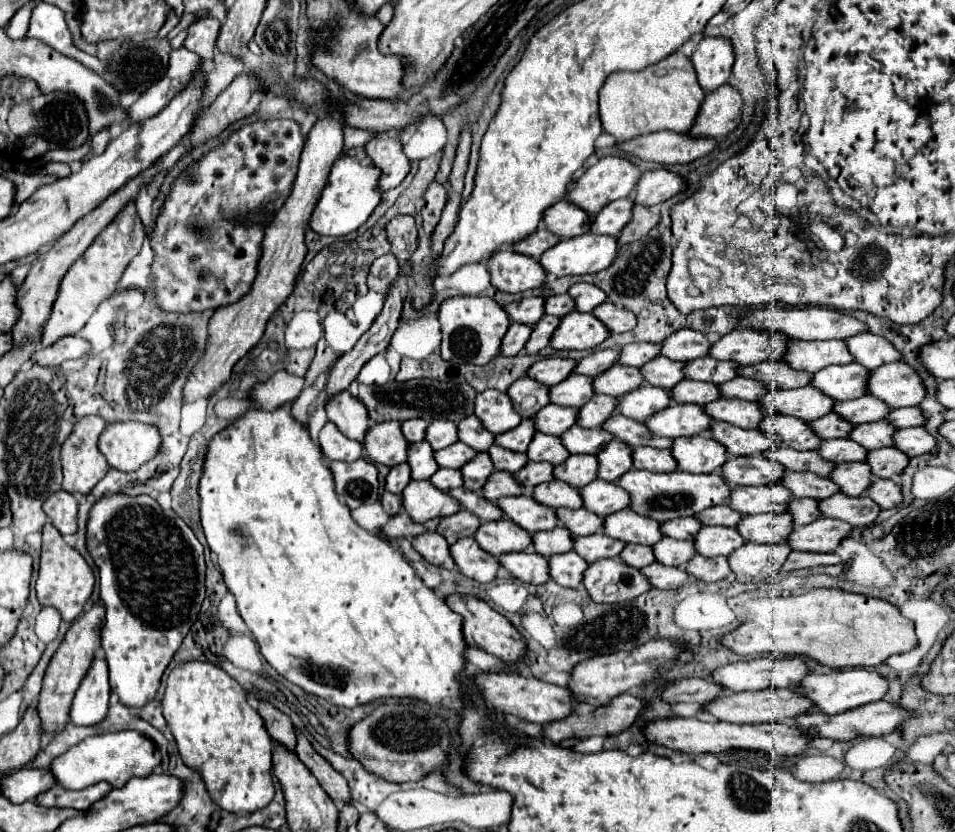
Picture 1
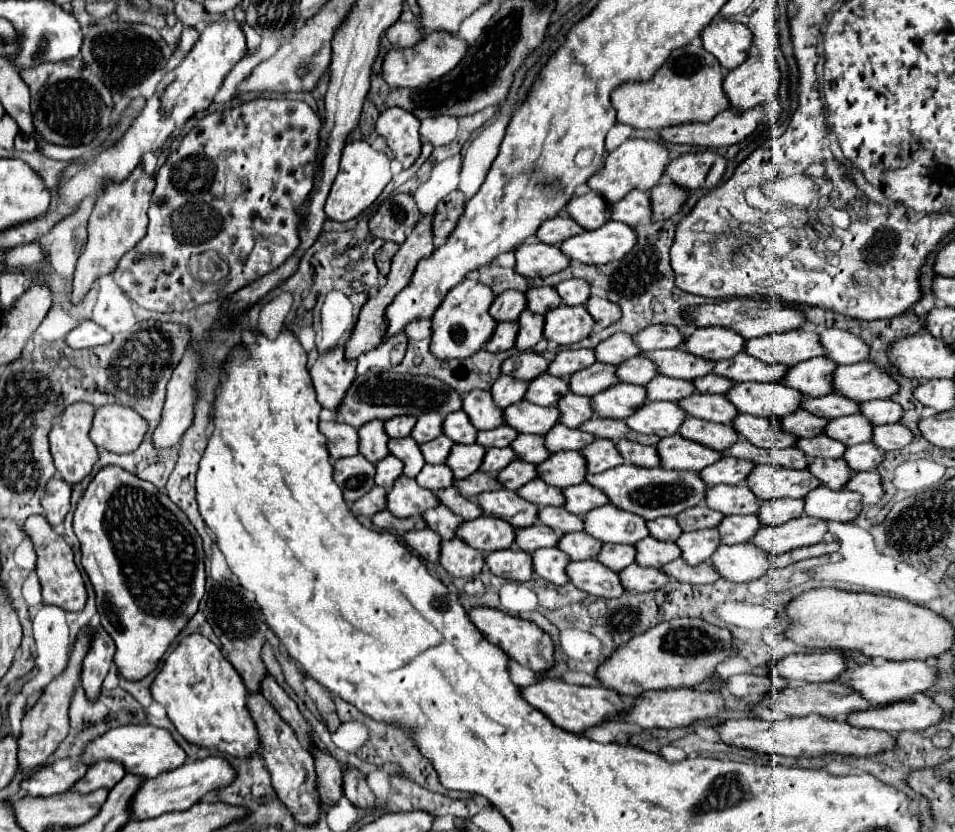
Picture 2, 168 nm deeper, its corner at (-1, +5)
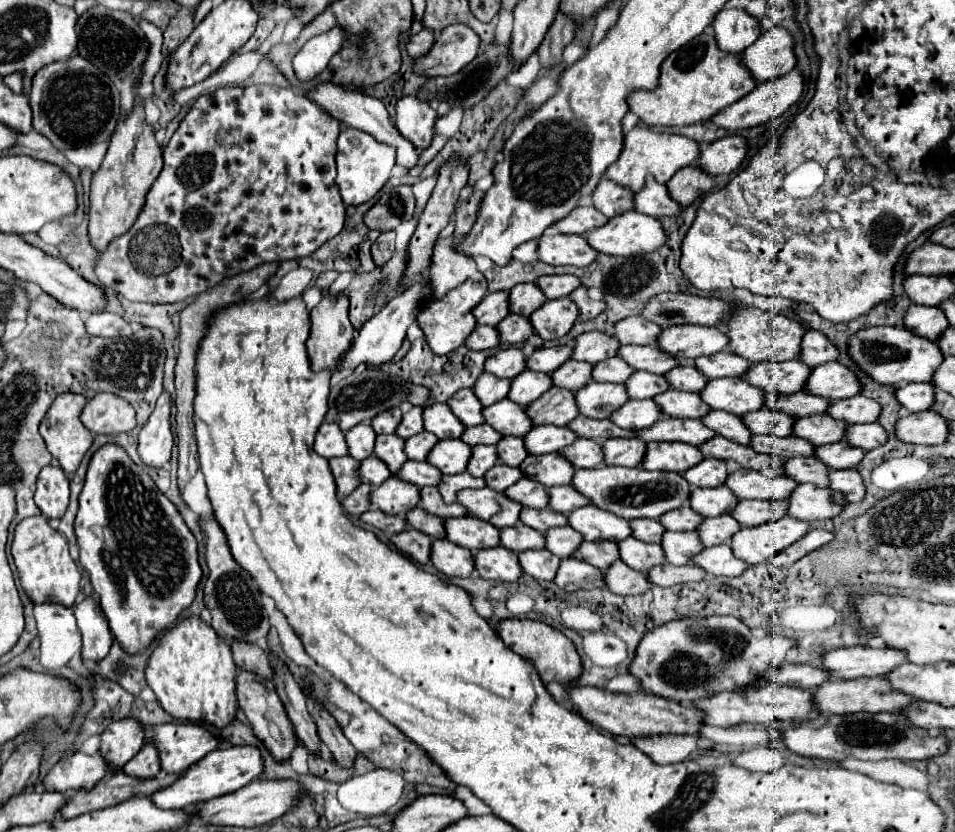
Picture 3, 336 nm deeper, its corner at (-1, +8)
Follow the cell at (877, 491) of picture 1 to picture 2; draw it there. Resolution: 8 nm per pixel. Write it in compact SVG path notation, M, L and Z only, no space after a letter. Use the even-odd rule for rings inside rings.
M864 471L864 473L852 473L848 483L844 485L848 491L856 491L862 495L862 503L878 503L884 495L880 475L878 471Z

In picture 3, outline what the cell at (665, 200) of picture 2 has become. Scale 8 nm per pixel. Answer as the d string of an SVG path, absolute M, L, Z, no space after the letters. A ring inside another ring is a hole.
M696 166L680 168L676 176L672 176L672 180L668 180L666 184L672 200L676 200L682 208L690 206L696 200L696 196L710 192L712 186L714 186L714 178L704 174Z

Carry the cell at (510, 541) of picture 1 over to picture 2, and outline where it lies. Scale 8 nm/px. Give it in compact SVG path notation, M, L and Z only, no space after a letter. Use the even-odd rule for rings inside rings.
M478 517L472 521L464 521L456 529L456 537L460 537L464 543L478 551L500 551L510 549L514 545L514 529L510 523L504 523L496 517Z

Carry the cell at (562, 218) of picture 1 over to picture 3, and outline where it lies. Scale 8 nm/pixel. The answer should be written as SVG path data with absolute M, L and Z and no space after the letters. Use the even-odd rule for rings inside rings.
M602 178L596 190L592 192L592 206L604 216L614 218L616 214L632 210L632 198L634 194L628 188L622 188L616 182Z

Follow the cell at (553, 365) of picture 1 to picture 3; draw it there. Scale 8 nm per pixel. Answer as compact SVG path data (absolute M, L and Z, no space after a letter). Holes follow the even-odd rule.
M508 348L508 350L500 350L494 356L490 356L484 364L486 372L498 376L498 378L508 378L512 380L514 376L518 376L520 372L526 370L524 364L526 356L522 354L520 348Z

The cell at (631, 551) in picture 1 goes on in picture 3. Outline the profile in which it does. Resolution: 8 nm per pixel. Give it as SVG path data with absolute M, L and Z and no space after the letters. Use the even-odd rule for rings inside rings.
M582 542L582 546L574 552L574 558L586 560L588 564L594 564L600 570L608 570L618 558L616 542Z

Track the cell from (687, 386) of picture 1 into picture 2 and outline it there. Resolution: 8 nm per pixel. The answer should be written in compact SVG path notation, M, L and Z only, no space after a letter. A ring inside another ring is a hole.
M656 375L650 379L646 385L646 399L648 401L676 401L682 399L684 395L692 395L694 387L690 381L684 379L672 379L664 375Z

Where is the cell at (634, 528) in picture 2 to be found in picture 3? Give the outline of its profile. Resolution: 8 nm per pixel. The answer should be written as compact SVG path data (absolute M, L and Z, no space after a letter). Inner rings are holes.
M588 504L584 508L574 510L570 516L570 526L584 536L584 540L598 542L598 540L626 540L630 536L630 522Z

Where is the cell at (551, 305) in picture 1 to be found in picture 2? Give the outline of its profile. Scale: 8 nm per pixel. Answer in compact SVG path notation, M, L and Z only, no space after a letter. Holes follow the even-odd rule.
M532 287L526 291L526 309L530 309L532 313L546 315L558 305L562 305L562 299L560 295L556 295L554 287Z

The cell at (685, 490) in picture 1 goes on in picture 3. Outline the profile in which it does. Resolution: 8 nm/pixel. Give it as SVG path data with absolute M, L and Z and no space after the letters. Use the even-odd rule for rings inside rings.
M600 466L594 470L576 470L572 486L592 500L598 508L614 512L626 520L660 518L664 512L676 510L688 502L690 484L676 472L650 472L644 468Z

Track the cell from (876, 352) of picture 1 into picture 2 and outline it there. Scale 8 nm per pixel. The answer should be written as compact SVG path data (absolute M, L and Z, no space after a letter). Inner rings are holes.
M824 329L820 333L820 343L824 347L824 357L832 359L836 365L850 365L866 361L868 347L860 339L852 339L848 331L842 329Z

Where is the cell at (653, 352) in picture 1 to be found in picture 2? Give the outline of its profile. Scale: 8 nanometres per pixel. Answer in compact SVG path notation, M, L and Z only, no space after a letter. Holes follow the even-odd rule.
M616 333L612 335L610 339L604 339L596 345L594 349L594 355L596 355L596 361L600 363L608 363L608 365L618 365L622 363L624 359L630 359L634 355L638 355L638 347L632 343L632 337L630 335L624 335L624 333Z

